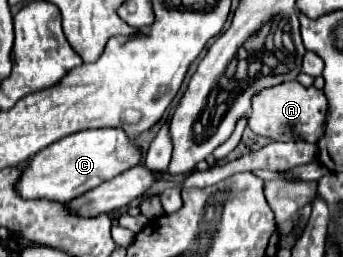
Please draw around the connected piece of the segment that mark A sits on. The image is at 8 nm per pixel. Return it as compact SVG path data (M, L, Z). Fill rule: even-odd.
M297 80L283 82L271 88L259 90L253 100L253 112L247 126L265 138L271 140L287 140L287 138L301 138L305 142L315 144L321 136L321 122L325 122L325 94L315 86L305 88Z

